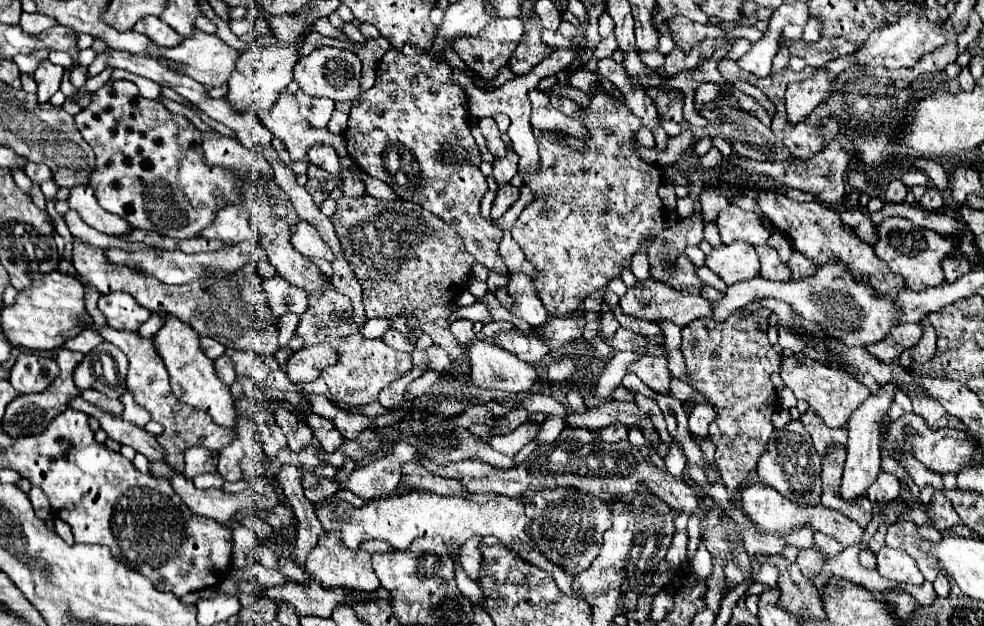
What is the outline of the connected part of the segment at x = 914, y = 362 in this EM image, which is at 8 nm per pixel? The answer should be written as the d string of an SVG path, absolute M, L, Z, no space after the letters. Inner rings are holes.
M926 317L922 319L922 325L924 325L924 335L922 335L920 343L916 347L906 349L900 355L900 365L904 369L914 369L914 367L918 367L922 363L928 363L934 357L934 351L936 351L936 333L934 333L934 329L932 329L932 325L928 323Z

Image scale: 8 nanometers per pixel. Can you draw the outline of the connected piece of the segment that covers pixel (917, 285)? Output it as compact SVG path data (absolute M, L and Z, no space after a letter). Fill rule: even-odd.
M886 217L884 221L880 221L876 227L876 235L878 235L878 241L874 245L874 253L888 263L892 273L902 275L906 285L912 291L922 291L922 289L944 283L942 259L948 257L954 247L950 239L946 239L930 229L916 227L914 223L900 219L900 217Z

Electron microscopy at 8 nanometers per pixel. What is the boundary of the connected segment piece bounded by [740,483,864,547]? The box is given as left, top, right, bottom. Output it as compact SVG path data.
M756 483L750 487L742 487L740 489L742 495L742 509L744 513L752 519L752 523L762 531L762 533L784 533L796 527L814 527L814 531L832 535L838 543L842 543L842 547L850 547L856 545L860 547L860 537L862 537L862 527L858 523L854 523L852 519L848 519L846 515L838 513L836 509L824 507L822 503L814 503L814 505L804 505L804 503L794 503L790 499L786 499L784 495L780 495L774 487L768 487L764 483Z

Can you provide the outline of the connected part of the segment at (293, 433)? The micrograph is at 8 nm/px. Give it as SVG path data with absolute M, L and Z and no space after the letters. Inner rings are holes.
M278 407L276 409L276 423L282 427L286 439L288 439L288 449L294 453L304 451L306 447L310 447L314 435L310 431L310 427L306 427L304 421L298 421L288 409Z

